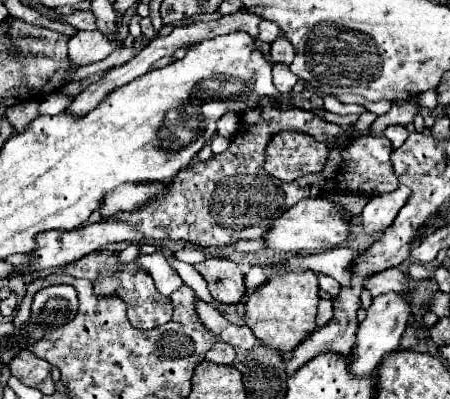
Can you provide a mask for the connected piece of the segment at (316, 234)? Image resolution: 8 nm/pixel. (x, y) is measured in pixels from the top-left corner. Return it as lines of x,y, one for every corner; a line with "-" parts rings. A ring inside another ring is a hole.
311,198
301,200
299,204
285,210
267,230
263,236
263,242
267,248
279,250
279,252
321,252
335,248
347,240
347,234
351,230
353,222
347,220
347,216
341,212
341,208
325,198

